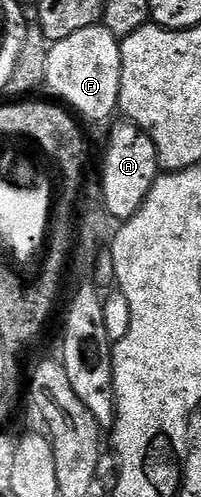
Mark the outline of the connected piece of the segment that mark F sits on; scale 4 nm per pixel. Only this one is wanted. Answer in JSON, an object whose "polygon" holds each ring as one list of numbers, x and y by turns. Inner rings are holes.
{"polygon":[[103,25,80,29,65,40,53,42,48,48,47,90,52,90,57,95,55,98,71,108,81,120,89,119,92,123,100,123,112,114,117,114,120,105,121,73,120,40]]}

